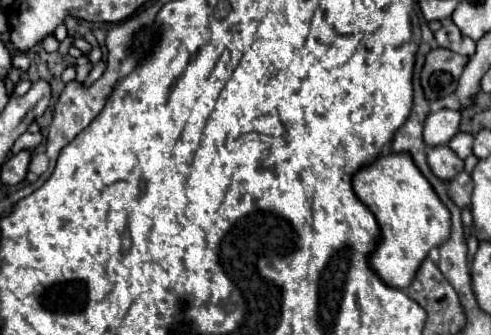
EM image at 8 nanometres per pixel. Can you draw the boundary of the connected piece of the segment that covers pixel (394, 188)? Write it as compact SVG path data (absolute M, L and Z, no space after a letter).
M407 153L381 155L371 165L359 169L353 175L353 191L375 215L381 231L375 251L369 255L369 267L385 285L405 289L429 251L447 241L451 229L447 207L439 201L437 193Z

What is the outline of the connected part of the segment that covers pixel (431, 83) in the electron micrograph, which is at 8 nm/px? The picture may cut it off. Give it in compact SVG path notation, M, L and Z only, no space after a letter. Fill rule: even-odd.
M431 49L421 71L421 85L429 101L451 95L457 89L457 79L463 73L469 57L447 49Z

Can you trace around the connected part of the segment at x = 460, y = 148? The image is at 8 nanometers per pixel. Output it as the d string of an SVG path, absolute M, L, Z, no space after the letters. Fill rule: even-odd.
M457 133L449 143L447 143L461 159L471 155L471 145L473 145L473 137L469 133Z

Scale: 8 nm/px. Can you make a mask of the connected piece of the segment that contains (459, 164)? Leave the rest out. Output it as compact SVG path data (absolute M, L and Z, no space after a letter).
M447 145L431 147L427 151L427 163L429 163L433 175L445 183L463 171L463 161Z

